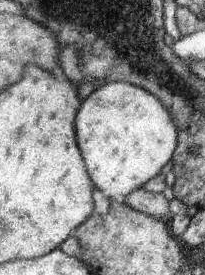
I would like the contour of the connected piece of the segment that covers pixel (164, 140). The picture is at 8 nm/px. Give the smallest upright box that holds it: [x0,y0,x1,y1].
[77,83,179,201]

